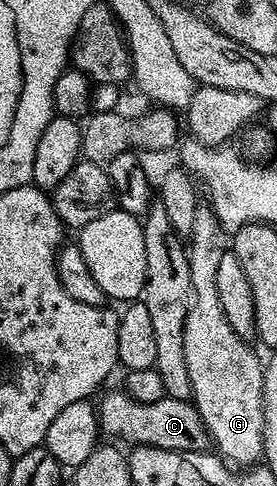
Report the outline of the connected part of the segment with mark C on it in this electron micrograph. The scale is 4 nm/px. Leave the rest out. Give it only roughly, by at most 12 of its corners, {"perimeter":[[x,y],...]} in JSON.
{"perimeter":[[124,390],[99,402],[110,440],[203,451],[209,428],[189,399],[135,401]]}

